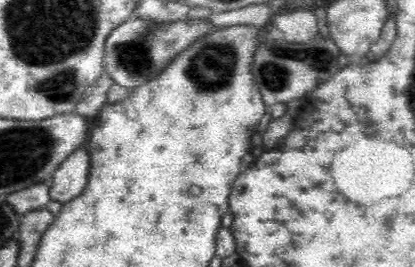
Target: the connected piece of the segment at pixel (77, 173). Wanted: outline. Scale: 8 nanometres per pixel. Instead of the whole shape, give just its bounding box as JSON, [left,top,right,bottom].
[49,147,90,204]

